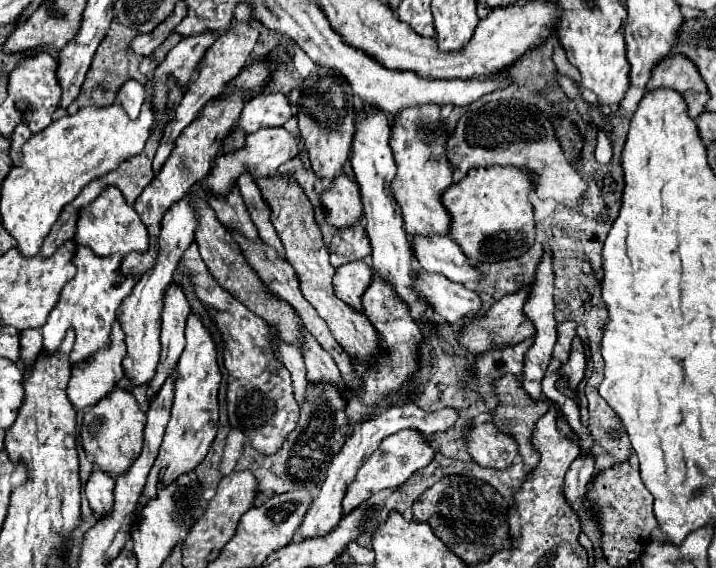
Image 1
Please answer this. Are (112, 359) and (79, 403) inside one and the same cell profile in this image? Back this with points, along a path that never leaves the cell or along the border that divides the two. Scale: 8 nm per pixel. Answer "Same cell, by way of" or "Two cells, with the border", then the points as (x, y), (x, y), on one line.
Same cell, by way of (86, 385), (81, 401)

